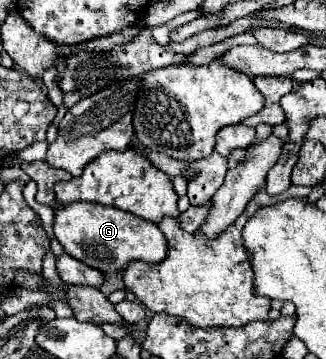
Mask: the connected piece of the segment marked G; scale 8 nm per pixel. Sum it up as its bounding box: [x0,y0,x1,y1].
[55,204,167,276]

